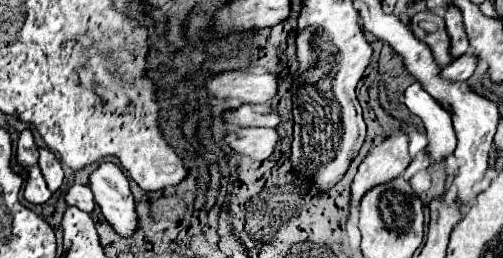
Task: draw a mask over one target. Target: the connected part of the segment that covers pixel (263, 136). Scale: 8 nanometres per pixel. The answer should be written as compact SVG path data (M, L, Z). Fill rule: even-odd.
M240 129L238 133L230 133L226 143L240 155L264 161L274 153L274 147L280 143L280 139L282 137L276 129Z

